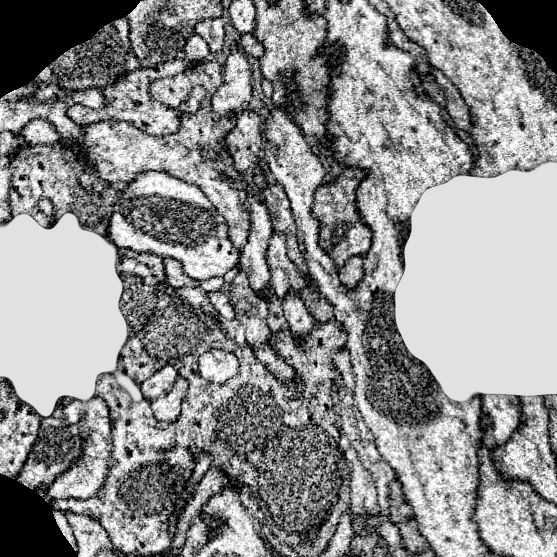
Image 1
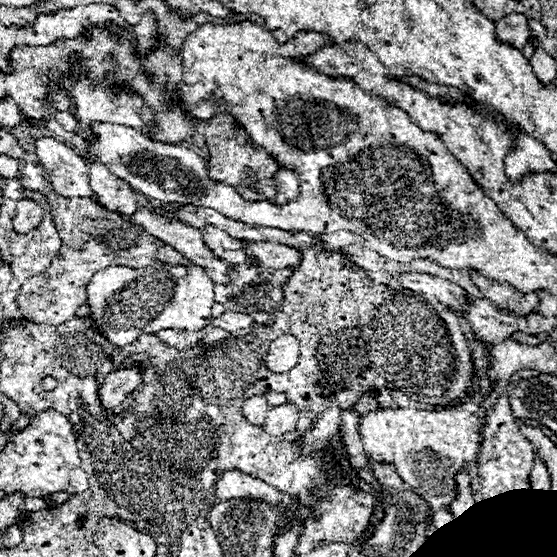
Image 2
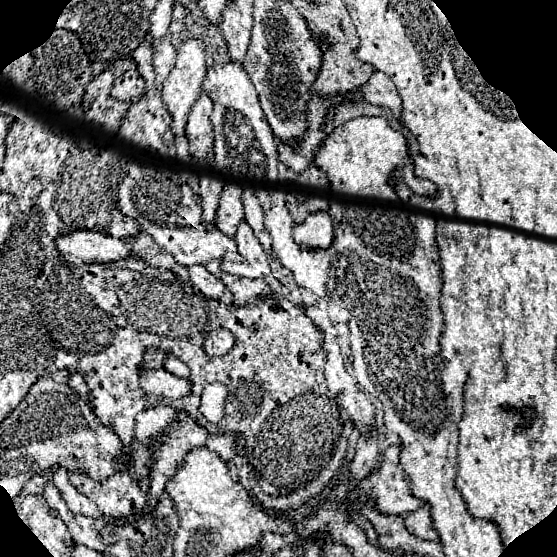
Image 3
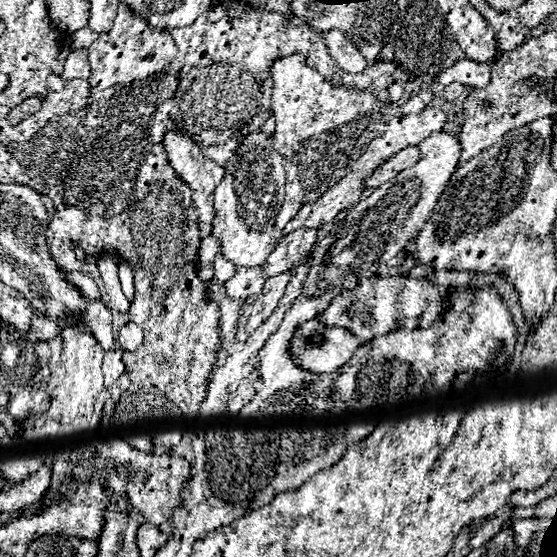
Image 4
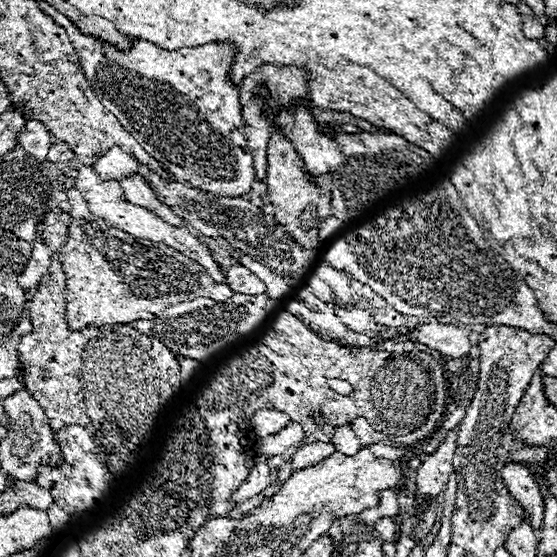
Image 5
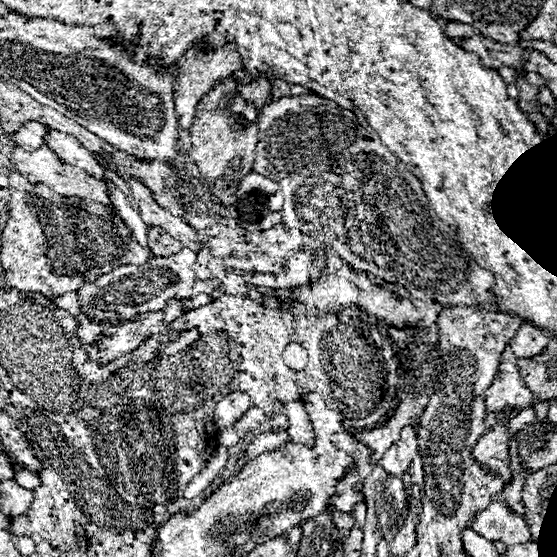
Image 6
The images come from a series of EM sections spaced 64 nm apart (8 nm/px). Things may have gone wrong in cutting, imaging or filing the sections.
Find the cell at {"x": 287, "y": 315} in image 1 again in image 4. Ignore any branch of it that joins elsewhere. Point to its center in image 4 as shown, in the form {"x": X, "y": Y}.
{"x": 274, "y": 286}

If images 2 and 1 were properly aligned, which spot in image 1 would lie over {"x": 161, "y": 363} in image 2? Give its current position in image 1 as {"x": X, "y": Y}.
{"x": 140, "y": 279}

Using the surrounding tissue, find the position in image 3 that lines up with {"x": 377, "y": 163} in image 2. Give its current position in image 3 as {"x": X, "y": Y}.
{"x": 389, "y": 289}

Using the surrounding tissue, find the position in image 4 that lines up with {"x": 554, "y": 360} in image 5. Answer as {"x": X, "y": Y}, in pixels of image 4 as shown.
{"x": 154, "y": 538}

